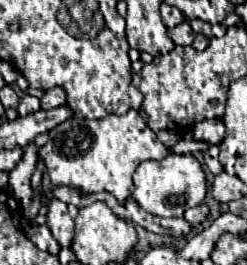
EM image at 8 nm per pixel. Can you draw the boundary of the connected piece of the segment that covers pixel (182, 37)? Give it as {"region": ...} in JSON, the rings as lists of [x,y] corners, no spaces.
{"region":[[[183,21],[183,23],[179,23],[177,27],[173,27],[171,31],[169,31],[169,35],[171,35],[171,39],[173,39],[173,43],[175,45],[191,45],[193,43],[193,37],[195,37],[195,33],[193,33],[193,29],[189,27],[189,23],[187,21]]]}

